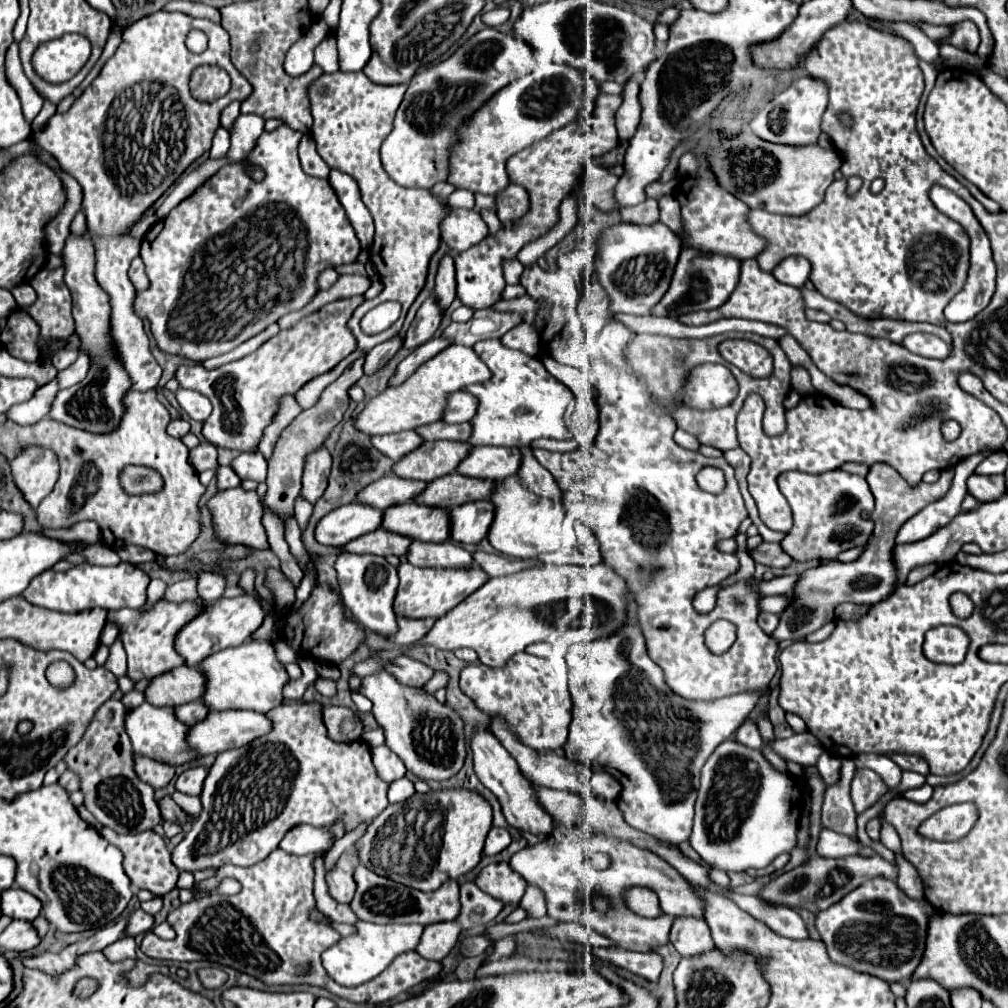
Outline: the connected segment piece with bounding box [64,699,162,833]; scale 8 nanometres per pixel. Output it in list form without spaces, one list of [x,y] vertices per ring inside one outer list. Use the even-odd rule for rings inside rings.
[[[108,699],[94,715],[94,721],[84,733],[84,739],[64,757],[70,771],[80,777],[84,805],[104,825],[116,833],[142,833],[160,823],[160,809],[154,799],[154,789],[134,773],[132,745],[126,735],[124,717],[128,709],[120,699]]]

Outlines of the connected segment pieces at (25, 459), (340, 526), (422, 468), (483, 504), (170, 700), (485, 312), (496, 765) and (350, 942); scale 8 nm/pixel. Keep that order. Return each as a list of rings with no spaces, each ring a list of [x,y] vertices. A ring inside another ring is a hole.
[[[30,445],[26,449],[20,449],[18,457],[14,457],[10,465],[14,483],[24,493],[26,501],[36,509],[58,481],[58,457],[50,449]]]
[[[362,503],[342,505],[328,513],[316,527],[316,541],[322,545],[344,547],[360,535],[380,529],[384,511]]]
[[[426,441],[398,463],[394,463],[394,473],[402,479],[434,481],[442,475],[456,471],[460,461],[468,455],[470,445],[458,441]]]
[[[474,501],[450,511],[452,539],[458,543],[480,543],[494,519],[494,505],[490,501]]]
[[[178,667],[174,671],[154,677],[146,689],[146,701],[164,707],[164,705],[184,705],[196,701],[204,695],[206,677],[198,667]]]
[[[480,309],[472,315],[466,323],[450,323],[444,331],[444,337],[454,339],[458,345],[472,347],[482,339],[498,339],[514,325],[520,325],[524,319],[518,313],[510,311],[494,311],[494,309]]]
[[[478,731],[472,739],[472,753],[474,753],[474,771],[476,771],[478,779],[482,781],[484,787],[488,787],[498,797],[498,801],[502,805],[502,813],[504,813],[506,821],[510,823],[510,827],[524,829],[524,831],[530,831],[536,835],[538,833],[550,835],[552,833],[552,817],[542,809],[542,805],[536,797],[536,791],[522,777],[514,757],[500,745],[500,741],[486,731]]]
[[[358,921],[354,923],[354,929],[356,931],[352,935],[342,937],[336,945],[332,945],[330,949],[322,953],[322,965],[326,973],[342,987],[353,987],[353,985],[358,986],[358,984],[365,983],[366,980],[376,977],[386,969],[397,955],[415,950],[424,927],[418,924],[383,925]]]

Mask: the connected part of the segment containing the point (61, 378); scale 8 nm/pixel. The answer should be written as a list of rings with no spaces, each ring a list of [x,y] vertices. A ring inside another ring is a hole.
[[[80,355],[80,357],[74,361],[74,365],[70,365],[68,369],[64,369],[64,371],[60,371],[60,373],[56,375],[58,387],[62,389],[62,387],[72,387],[72,385],[76,385],[78,381],[82,381],[82,379],[86,377],[88,367],[90,367],[88,355]]]

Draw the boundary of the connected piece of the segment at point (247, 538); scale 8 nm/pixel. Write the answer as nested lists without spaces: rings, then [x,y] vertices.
[[[242,487],[218,491],[208,503],[208,509],[212,513],[212,527],[214,535],[220,543],[226,545],[248,545],[254,549],[268,549],[266,531],[262,525],[262,503],[256,491],[244,491]]]

